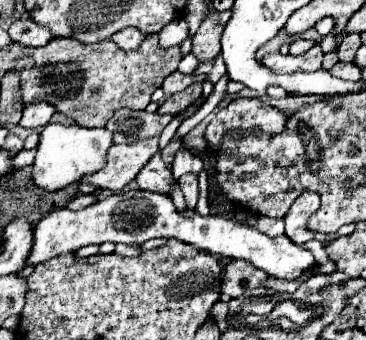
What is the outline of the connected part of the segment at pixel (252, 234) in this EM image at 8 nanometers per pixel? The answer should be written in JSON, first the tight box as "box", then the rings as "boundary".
{"box":[24,190,316,280],"boundary":[[[134,190],[112,194],[80,212],[72,212],[68,208],[60,208],[50,212],[44,220],[40,220],[34,228],[34,242],[30,256],[24,266],[38,266],[48,262],[60,254],[76,252],[88,244],[104,244],[104,242],[126,242],[126,244],[144,244],[150,238],[178,238],[194,248],[200,248],[208,254],[220,258],[240,258],[252,262],[256,268],[264,270],[274,278],[298,280],[304,274],[310,274],[316,268],[316,260],[310,250],[304,246],[296,246],[288,236],[270,238],[256,228],[234,222],[224,216],[200,216],[194,212],[192,218],[182,216],[172,200],[164,194]]]}

